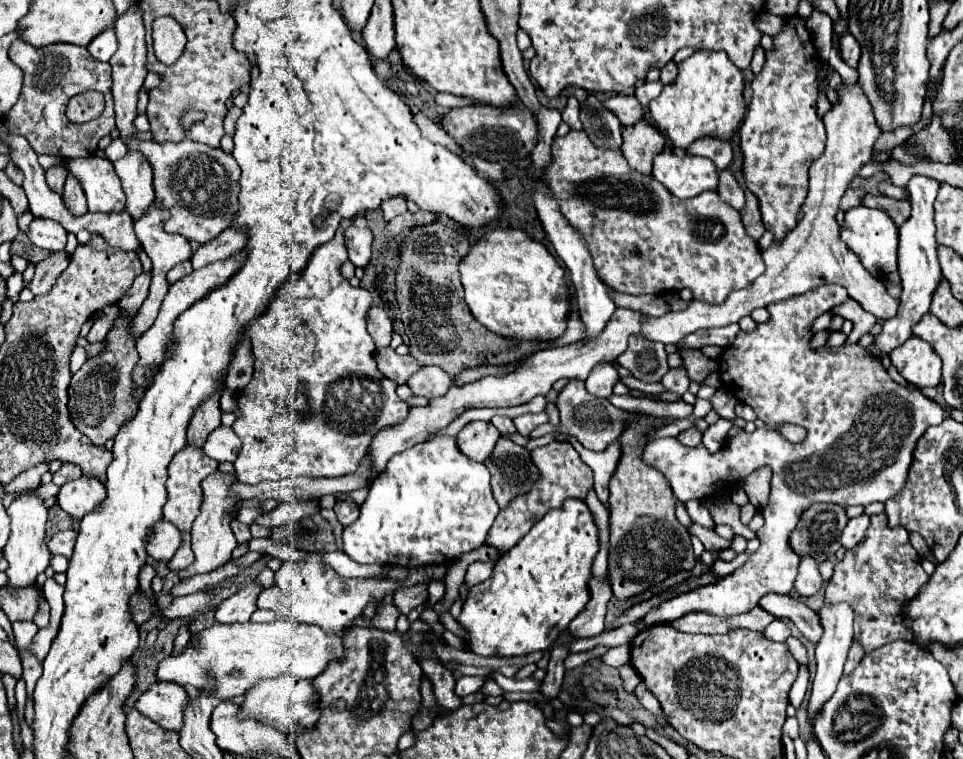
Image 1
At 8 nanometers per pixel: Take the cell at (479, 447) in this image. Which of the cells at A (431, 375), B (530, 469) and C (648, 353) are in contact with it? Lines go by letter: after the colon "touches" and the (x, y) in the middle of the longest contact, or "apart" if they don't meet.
A: apart
B: touches (493, 449)
C: apart

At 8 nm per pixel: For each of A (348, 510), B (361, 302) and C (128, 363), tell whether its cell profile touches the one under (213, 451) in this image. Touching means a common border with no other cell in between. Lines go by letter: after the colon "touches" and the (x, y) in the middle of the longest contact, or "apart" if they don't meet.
A: apart
B: touches (240, 443)
C: apart

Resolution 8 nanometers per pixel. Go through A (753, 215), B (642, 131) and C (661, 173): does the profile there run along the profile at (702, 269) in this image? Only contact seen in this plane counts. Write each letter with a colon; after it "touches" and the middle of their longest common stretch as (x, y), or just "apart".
A: touches (745, 227)
B: touches (631, 166)
C: touches (677, 197)

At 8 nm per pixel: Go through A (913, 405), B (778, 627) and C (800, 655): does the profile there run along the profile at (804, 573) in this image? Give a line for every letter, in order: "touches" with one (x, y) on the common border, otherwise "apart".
A: touches (796, 573)
B: apart
C: apart

